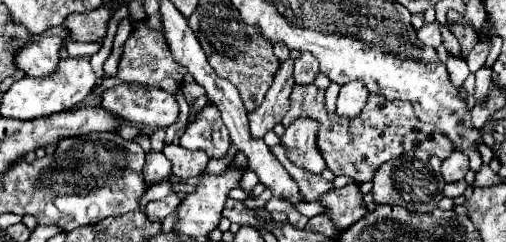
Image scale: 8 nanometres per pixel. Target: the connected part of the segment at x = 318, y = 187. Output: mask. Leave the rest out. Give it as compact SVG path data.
M276 145L272 147L272 153L274 157L284 165L284 169L290 173L290 177L294 179L294 183L300 187L300 193L306 201L316 201L322 193L326 193L328 189L332 189L332 183L326 181L322 175L316 175L316 173L310 173L298 165L294 165L286 153L284 153L284 147L282 145Z

